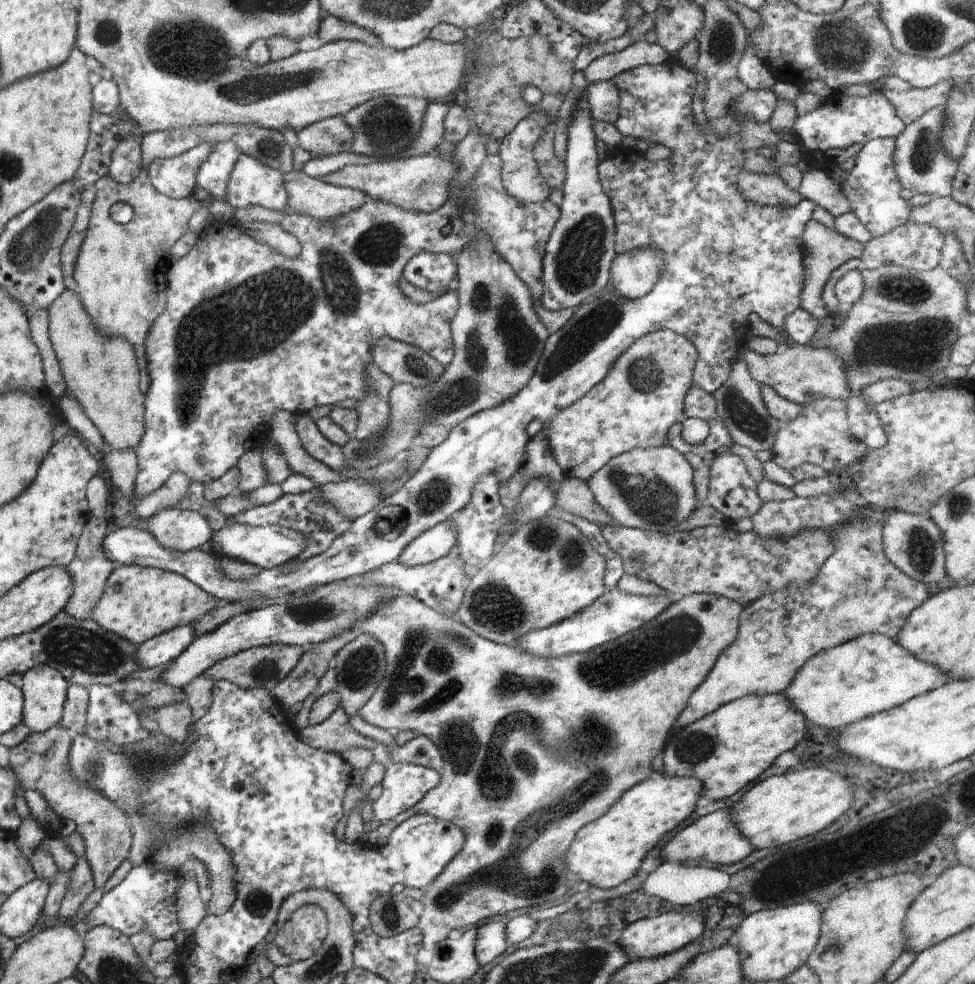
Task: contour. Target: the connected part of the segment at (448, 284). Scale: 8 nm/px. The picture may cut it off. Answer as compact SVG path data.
M420 251L403 268L403 277L416 288L436 295L456 291L459 285L457 263L446 253Z

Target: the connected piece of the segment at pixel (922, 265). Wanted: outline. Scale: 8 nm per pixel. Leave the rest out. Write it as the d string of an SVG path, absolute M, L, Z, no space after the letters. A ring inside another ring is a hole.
M906 222L881 234L881 237L870 239L865 244L860 256L862 267L875 269L887 264L895 264L902 268L916 270L916 272L929 271L939 265L944 241L944 234L936 227Z

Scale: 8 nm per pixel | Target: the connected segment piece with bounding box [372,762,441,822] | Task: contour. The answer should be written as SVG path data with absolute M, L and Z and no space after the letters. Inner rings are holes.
M396 762L387 767L382 794L372 804L373 816L389 821L413 807L441 781L441 773L421 764Z

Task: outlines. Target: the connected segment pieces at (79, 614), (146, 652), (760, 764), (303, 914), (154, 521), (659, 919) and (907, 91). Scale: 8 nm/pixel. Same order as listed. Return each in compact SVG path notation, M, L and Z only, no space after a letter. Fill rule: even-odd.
M92 517L87 520L86 527L81 532L78 542L78 553L75 559L70 562L66 570L72 576L74 584L74 594L64 611L77 619L90 619L92 611L96 608L97 602L103 593L105 582L110 573L118 566L115 562L106 558L103 552L103 540L108 536L108 524L105 518Z
M180 625L172 630L160 633L146 643L138 646L136 654L142 669L151 669L176 660L188 645L196 638L192 625Z
M772 693L772 694L752 694L746 695L732 702L726 703L725 705L719 706L712 714L706 715L704 718L693 722L691 725L685 726L680 729L677 734L670 734L668 736L667 742L665 743L663 750L663 772L662 774L670 775L671 777L696 777L702 781L702 797L703 799L708 799L710 801L724 800L728 796L732 796L735 792L738 792L741 788L744 788L749 782L754 782L756 778L764 772L783 752L792 751L798 749L798 746L802 744L804 735L807 732L808 727L806 727L805 716L797 711L793 704L789 701L789 698L784 693Z
M302 905L280 928L274 938L276 946L293 962L310 958L322 946L327 935L327 916L316 905Z
M164 509L147 520L147 531L166 548L183 553L200 548L213 535L208 521L196 511Z
M665 912L655 917L644 917L630 923L621 930L620 948L627 953L630 960L655 959L672 954L690 942L699 940L704 930L704 917L699 912Z
M890 75L878 84L878 89L892 103L897 115L909 125L918 120L928 109L944 107L948 93L957 82L952 79L941 80L931 87L913 87L900 77Z

